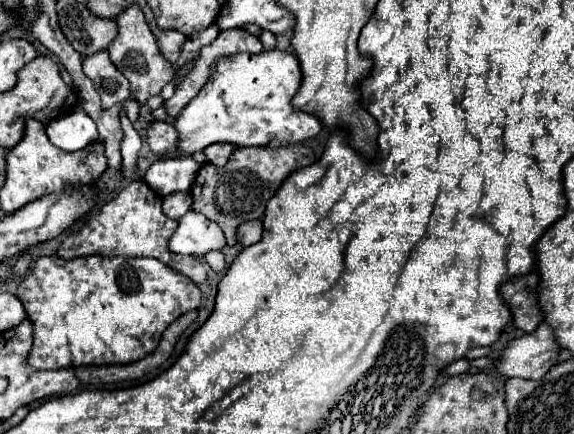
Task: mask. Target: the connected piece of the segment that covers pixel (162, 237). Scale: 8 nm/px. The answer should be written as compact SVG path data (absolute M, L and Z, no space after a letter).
M131 181L127 183L119 193L111 197L105 205L91 211L85 225L65 237L61 243L57 255L63 259L75 259L75 257L87 257L87 255L123 255L123 257L155 257L169 265L171 269L183 273L197 285L201 285L207 279L207 271L197 257L191 255L177 255L169 251L169 239L177 229L177 221L169 219L161 211L161 197L151 191L151 187L145 181Z

